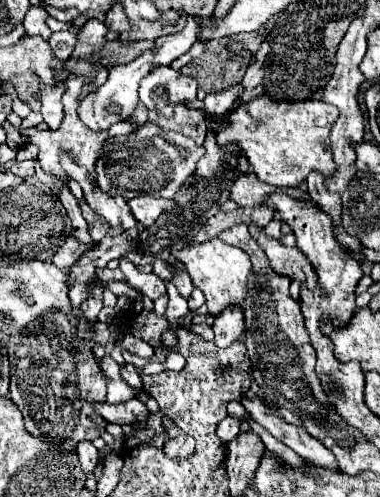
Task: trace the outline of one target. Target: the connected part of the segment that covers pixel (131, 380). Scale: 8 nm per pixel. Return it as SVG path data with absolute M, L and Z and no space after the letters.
M122 365L120 371L122 371L122 377L124 377L124 381L126 381L128 385L134 385L134 389L142 389L142 379L140 379L136 367L132 367L132 365Z

